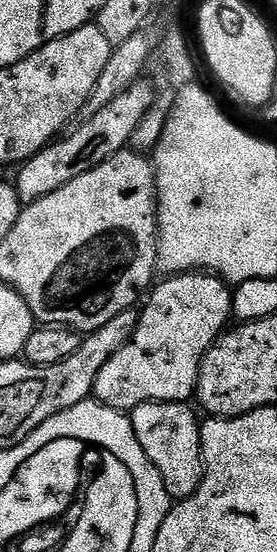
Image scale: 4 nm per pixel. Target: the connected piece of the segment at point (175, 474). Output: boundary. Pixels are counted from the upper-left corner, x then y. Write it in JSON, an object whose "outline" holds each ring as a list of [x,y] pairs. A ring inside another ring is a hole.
{"outline":[[[149,402],[140,404],[129,415],[130,423],[136,432],[136,440],[140,440],[140,448],[144,448],[148,460],[152,460],[152,464],[160,472],[160,476],[164,480],[164,488],[174,500],[192,496],[192,492],[196,492],[196,488],[200,488],[206,475],[206,461],[202,455],[200,418],[197,418],[188,407],[186,402]]]}

